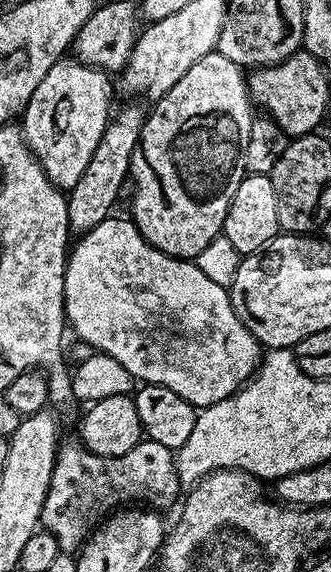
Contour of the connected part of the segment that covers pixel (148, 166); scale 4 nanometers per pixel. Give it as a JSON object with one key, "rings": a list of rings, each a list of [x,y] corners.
{"rings":[[[214,51],[191,66],[191,70],[179,79],[179,82],[167,90],[161,98],[148,109],[143,130],[139,134],[139,142],[133,151],[131,166],[129,167],[129,180],[131,188],[133,184],[133,213],[131,219],[133,224],[143,234],[143,238],[151,246],[163,250],[163,254],[176,256],[178,260],[193,260],[206,249],[217,236],[222,235],[225,230],[225,219],[227,210],[231,206],[231,198],[235,198],[235,190],[239,190],[239,182],[246,176],[245,163],[243,162],[243,149],[247,147],[248,133],[251,130],[251,122],[255,115],[251,107],[249,98],[249,86],[247,83],[246,73],[242,65],[231,62],[231,58],[223,58],[223,54]]]}

